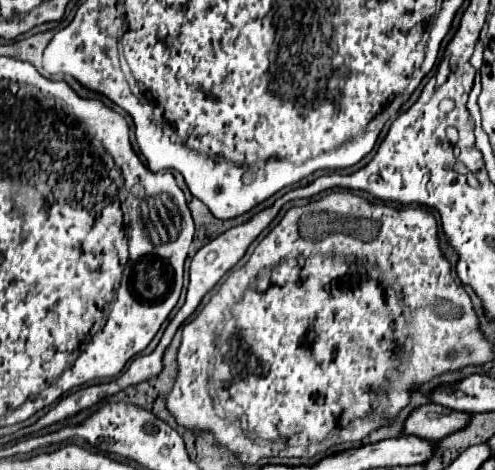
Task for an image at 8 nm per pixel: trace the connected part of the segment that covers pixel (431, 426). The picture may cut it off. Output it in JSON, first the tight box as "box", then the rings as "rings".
{"box":[401,404,469,440],"rings":[[[425,404],[415,408],[405,424],[401,434],[403,436],[421,436],[423,440],[439,440],[451,432],[461,430],[469,422],[467,412],[455,412],[449,408],[441,408],[435,404]]]}

